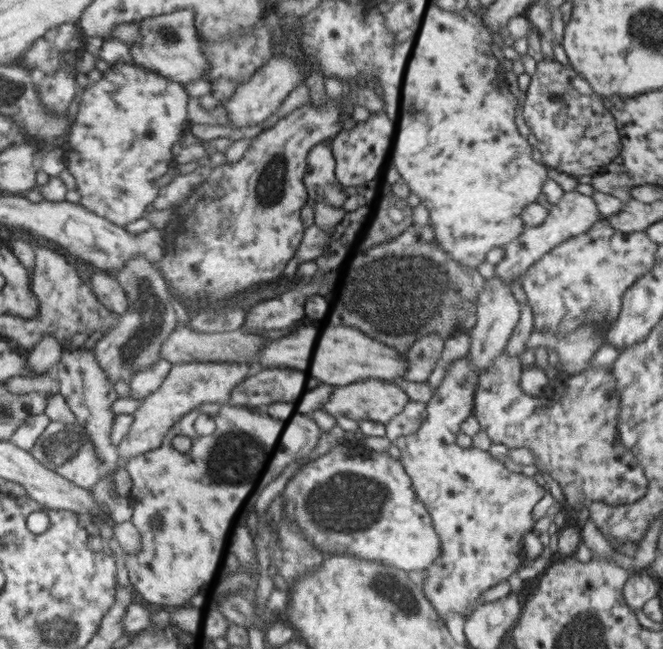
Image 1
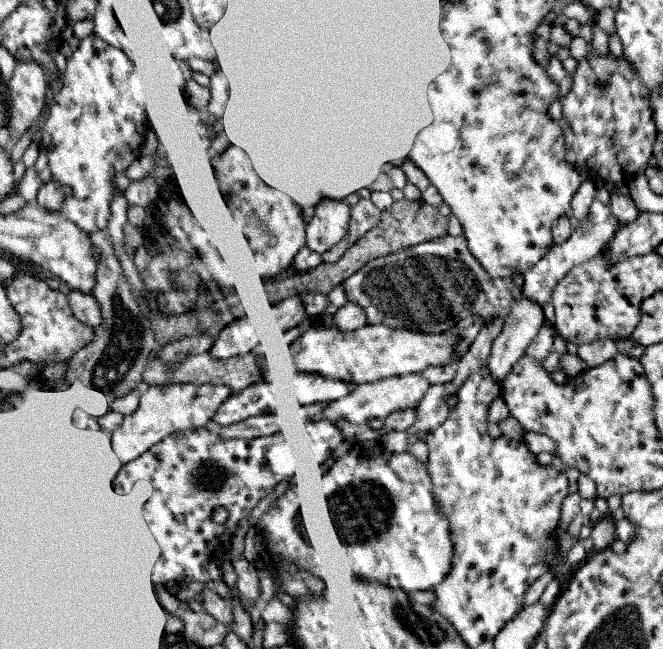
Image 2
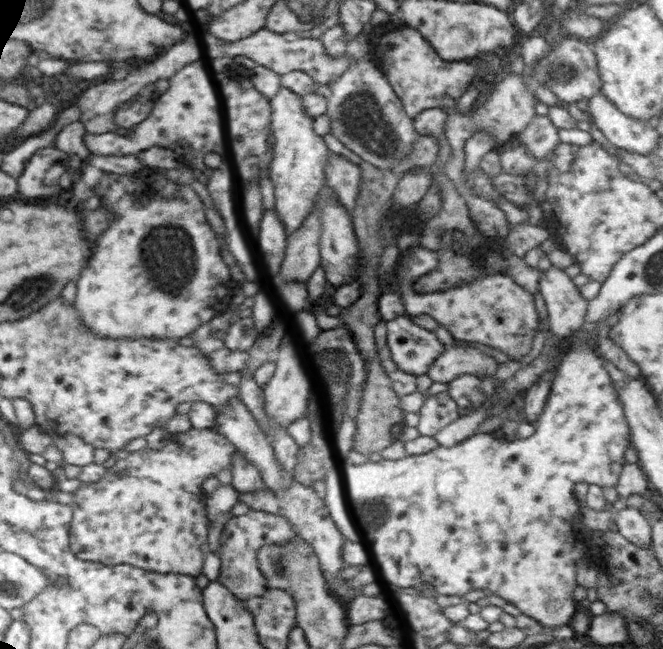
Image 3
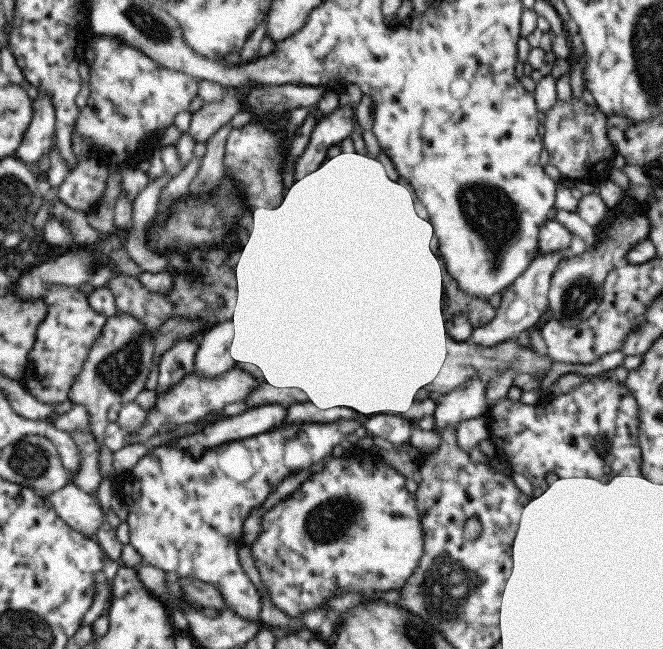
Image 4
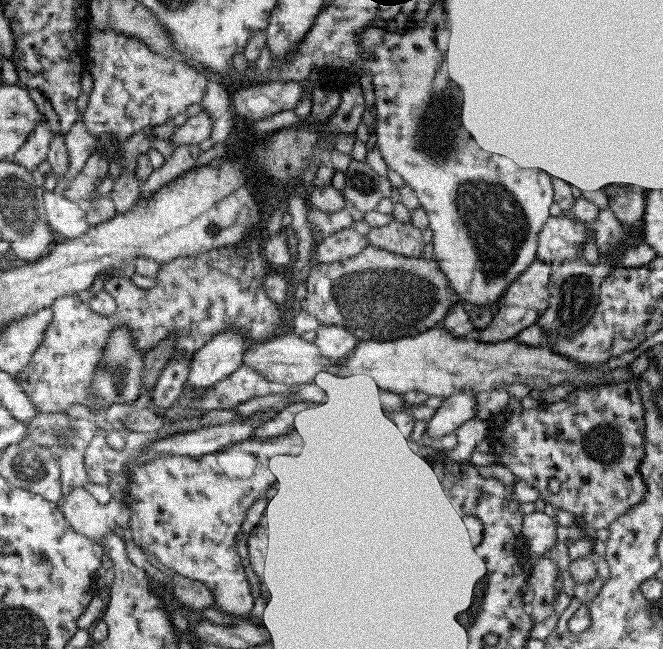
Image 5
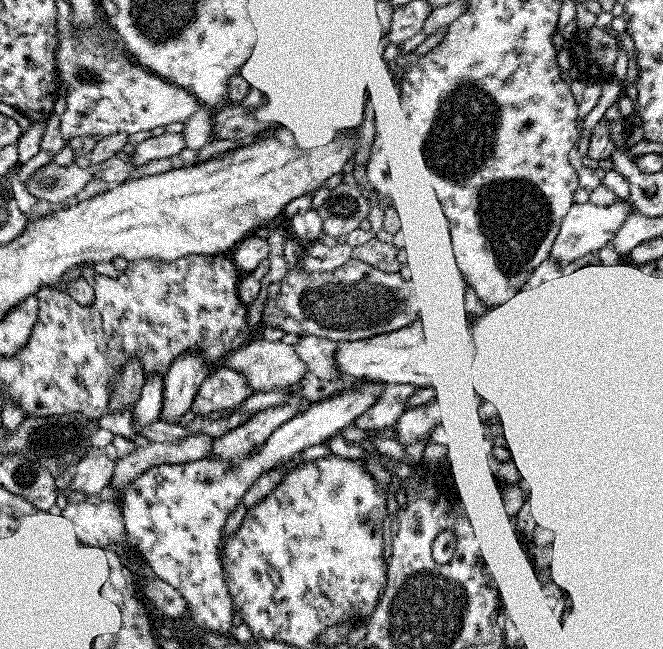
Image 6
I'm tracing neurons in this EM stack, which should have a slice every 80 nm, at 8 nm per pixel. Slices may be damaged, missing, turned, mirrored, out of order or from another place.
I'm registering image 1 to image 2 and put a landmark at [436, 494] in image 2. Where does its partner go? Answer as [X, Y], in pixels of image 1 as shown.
[414, 493]

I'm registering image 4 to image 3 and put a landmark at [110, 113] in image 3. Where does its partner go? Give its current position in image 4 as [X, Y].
[220, 617]

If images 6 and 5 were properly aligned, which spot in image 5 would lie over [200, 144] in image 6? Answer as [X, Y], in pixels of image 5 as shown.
[218, 131]

